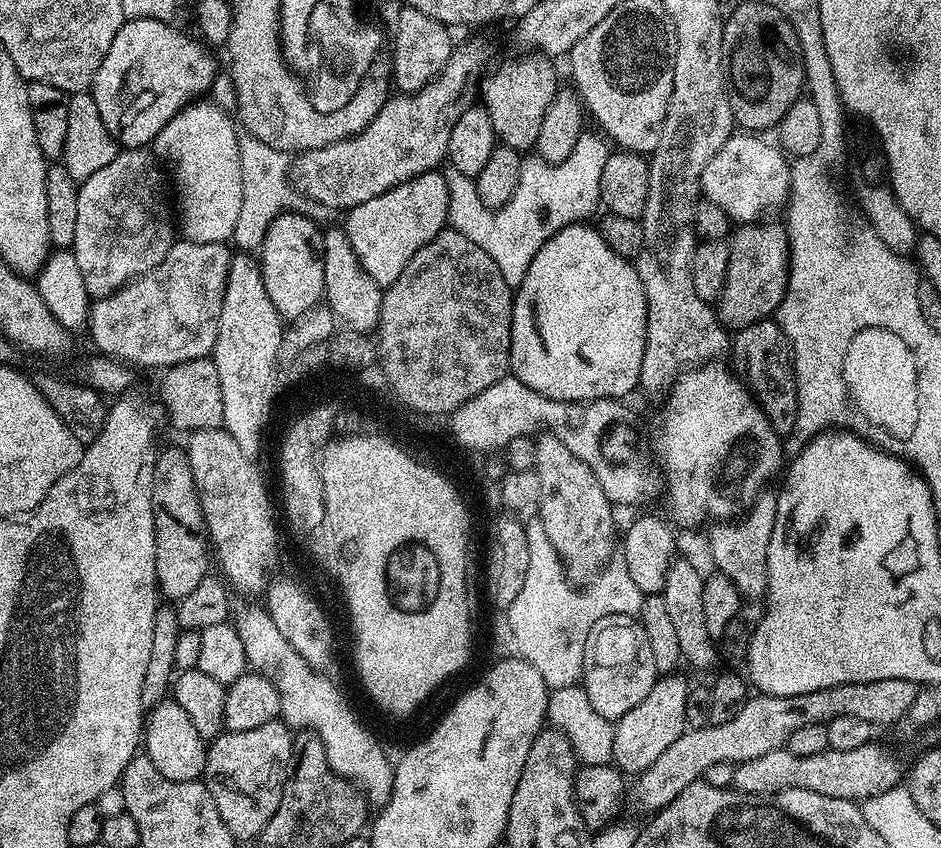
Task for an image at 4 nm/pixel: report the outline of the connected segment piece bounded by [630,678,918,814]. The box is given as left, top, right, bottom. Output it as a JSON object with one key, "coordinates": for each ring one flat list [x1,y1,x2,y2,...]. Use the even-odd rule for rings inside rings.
{"coordinates":[[882,678,878,682,850,682,842,686,830,686,822,690,810,690,810,694,790,694,789,696,749,695,746,706,738,710,730,722,721,724,708,723,704,728,688,728,659,756,654,766,635,777,636,785,631,785,630,796,647,814,655,813,666,807,686,786,701,779,710,766,718,762,726,762,733,766,750,762,750,758,758,758,761,754,770,754,770,750,778,750,787,745,790,734,800,730,802,726,815,724,827,725,832,719,839,717,857,717,870,722,874,726,880,724,896,724,907,717,910,706,914,706,914,698,918,686,906,678]]}

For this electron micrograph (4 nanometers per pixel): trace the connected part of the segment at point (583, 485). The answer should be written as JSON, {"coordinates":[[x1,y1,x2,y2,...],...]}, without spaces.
{"coordinates":[[540,434,535,437,537,448,537,460,535,472,538,474,538,490,542,493,542,502,540,503,540,514,538,523,546,530,546,538,554,546,558,558,564,564,564,572,569,580,576,586,587,586,612,563,614,553,618,548,618,528,616,532,616,520,612,517,614,505,612,501,606,498,606,490,602,490,594,470,582,462,582,458,577,458,566,450,558,438,547,434]]}

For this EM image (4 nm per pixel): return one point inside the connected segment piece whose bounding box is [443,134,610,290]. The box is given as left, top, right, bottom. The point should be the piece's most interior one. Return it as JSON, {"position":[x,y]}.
{"position":[550,197]}

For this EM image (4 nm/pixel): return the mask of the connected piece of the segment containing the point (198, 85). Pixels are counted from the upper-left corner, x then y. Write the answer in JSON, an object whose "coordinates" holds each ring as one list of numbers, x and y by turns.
{"coordinates":[[156,20,152,24,140,24,140,72,98,72,96,75,100,80,100,100,96,103,98,114,102,114,102,122,106,122,106,130,116,128,116,132,112,137,116,139,117,145,124,148,143,148,151,145,152,139,158,134,158,130,162,130,162,126,166,126,166,122,170,122,170,118,174,118,176,112,182,111,193,100,199,100,205,94,211,93,212,83,218,71,215,58,208,52,200,52,199,46,192,44,191,38,183,36,174,25,175,23,167,20]]}

